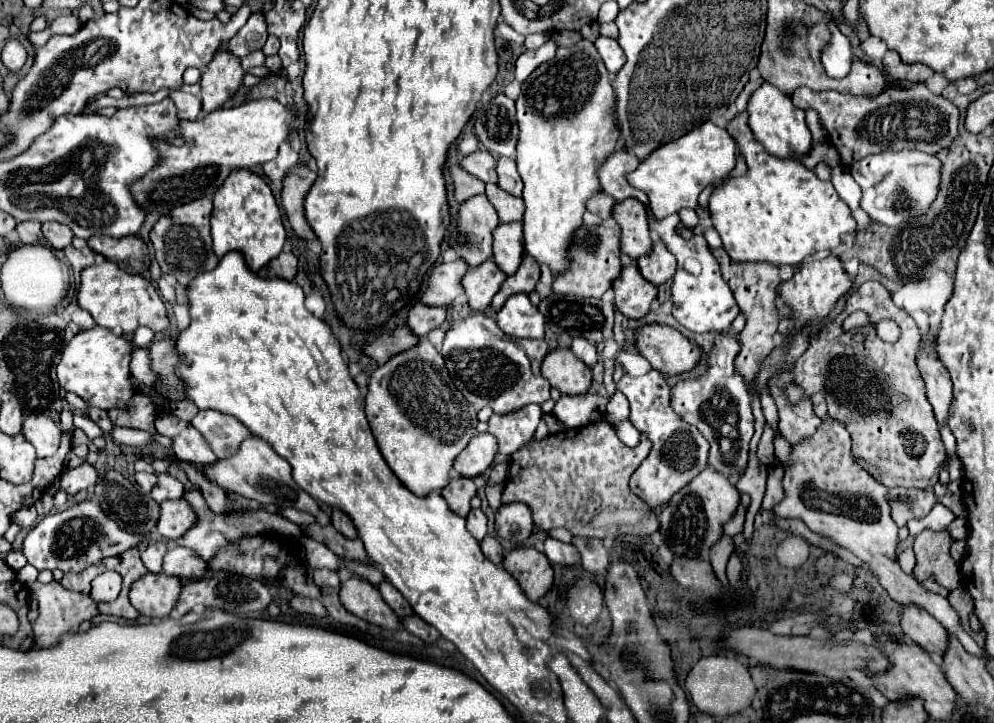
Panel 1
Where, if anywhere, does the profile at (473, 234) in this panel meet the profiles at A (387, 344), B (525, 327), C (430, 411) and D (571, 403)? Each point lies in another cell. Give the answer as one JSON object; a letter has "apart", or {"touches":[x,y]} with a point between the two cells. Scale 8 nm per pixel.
{"A":"apart","B":"apart","C":"apart","D":"apart"}

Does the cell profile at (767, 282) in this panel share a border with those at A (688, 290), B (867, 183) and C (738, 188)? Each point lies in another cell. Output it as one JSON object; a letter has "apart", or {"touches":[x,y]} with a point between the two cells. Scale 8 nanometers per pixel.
{"A":{"touches":[725,280]},"B":"apart","C":{"touches":[747,262]}}

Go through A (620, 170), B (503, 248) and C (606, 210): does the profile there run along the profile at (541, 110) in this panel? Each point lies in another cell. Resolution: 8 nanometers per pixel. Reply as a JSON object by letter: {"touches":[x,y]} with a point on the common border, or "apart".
{"A":{"touches":[601,167]},"B":{"touches":[523,236]},"C":{"touches":[591,198]}}

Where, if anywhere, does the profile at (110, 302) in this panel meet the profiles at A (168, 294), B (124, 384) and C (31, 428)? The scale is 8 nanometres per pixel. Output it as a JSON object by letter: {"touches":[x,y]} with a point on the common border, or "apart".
{"A":{"touches":[161,294]},"B":{"touches":[103,326]},"C":"apart"}

